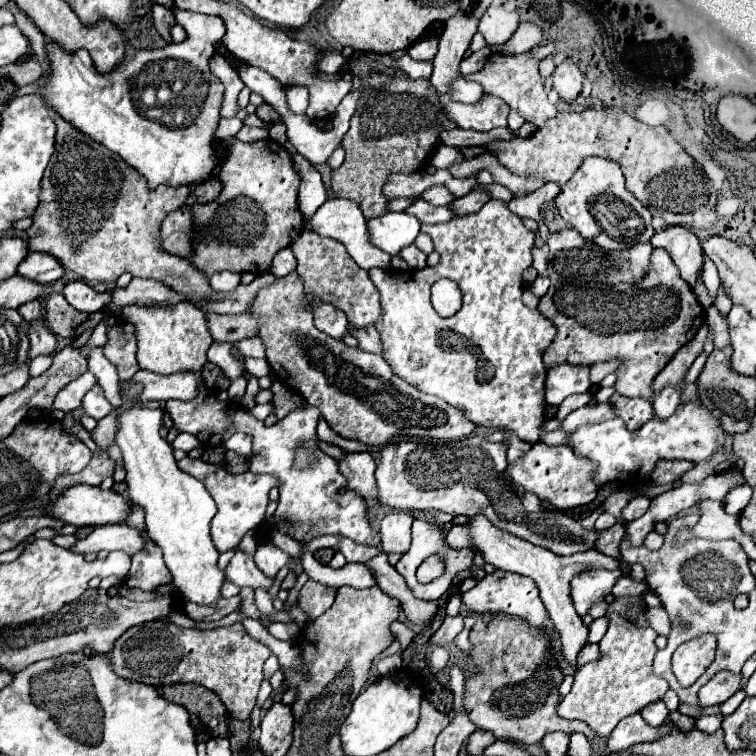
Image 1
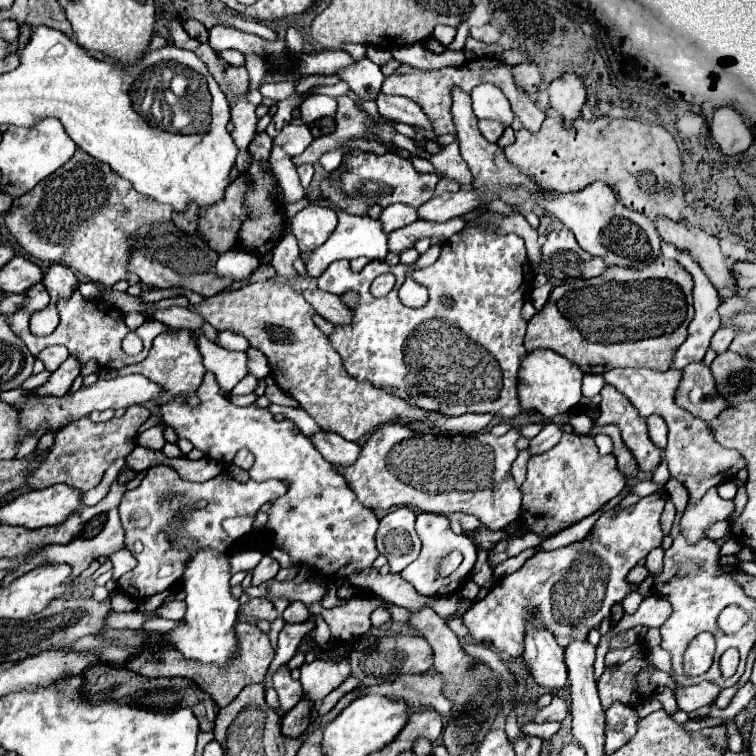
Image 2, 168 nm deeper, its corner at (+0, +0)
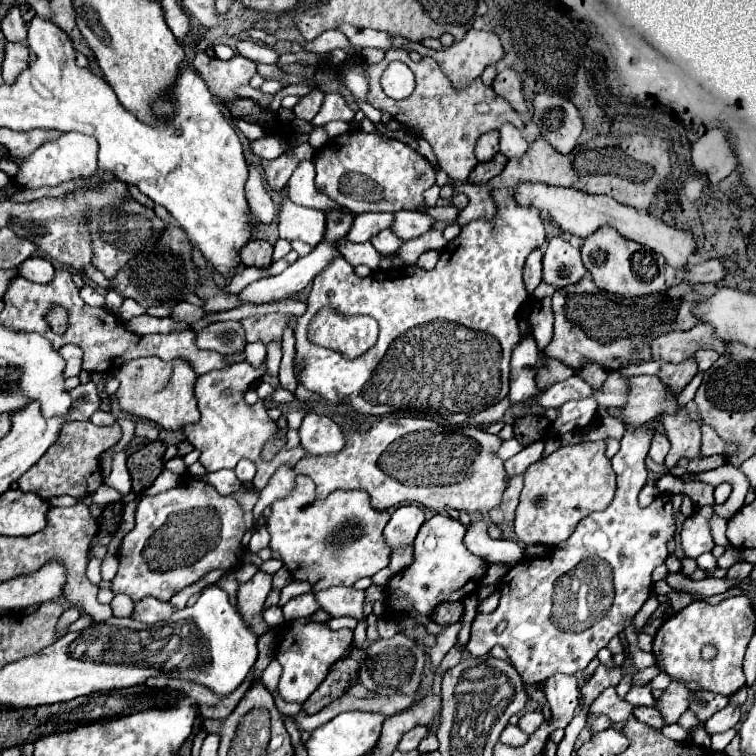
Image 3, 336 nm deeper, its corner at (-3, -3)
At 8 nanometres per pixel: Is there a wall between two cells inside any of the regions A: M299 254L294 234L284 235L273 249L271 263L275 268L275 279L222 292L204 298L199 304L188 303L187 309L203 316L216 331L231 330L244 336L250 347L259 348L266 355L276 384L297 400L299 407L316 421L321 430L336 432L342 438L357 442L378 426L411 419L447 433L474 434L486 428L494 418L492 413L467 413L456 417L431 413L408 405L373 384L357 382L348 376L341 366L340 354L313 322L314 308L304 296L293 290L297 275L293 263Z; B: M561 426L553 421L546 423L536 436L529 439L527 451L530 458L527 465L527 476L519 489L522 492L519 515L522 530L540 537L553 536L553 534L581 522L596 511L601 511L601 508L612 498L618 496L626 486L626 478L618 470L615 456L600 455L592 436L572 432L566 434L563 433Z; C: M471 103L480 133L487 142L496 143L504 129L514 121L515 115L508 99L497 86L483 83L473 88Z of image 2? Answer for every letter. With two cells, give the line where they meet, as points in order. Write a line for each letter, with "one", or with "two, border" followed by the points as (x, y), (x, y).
A: one
B: two, border (563, 433), (546, 451), (530, 457)
C: two, border (478, 120), (480, 118), (495, 119), (505, 127)

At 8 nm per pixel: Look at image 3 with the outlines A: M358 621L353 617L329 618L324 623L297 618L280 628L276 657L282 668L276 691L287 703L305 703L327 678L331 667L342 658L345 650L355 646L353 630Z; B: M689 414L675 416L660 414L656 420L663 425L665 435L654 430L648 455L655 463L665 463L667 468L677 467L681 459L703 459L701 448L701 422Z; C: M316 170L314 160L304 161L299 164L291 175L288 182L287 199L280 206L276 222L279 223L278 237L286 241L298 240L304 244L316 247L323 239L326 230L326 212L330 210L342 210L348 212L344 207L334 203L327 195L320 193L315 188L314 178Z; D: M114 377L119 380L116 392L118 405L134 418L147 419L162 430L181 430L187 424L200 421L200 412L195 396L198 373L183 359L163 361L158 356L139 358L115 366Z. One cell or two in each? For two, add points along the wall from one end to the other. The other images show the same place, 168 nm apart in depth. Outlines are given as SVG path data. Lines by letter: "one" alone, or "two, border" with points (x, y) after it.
A: two, border (323, 623), (333, 630), (344, 627), (352, 630)
B: two, border (665, 434), (670, 447), (664, 462)
C: two, border (287, 198), (297, 204), (309, 206), (324, 213)
D: one

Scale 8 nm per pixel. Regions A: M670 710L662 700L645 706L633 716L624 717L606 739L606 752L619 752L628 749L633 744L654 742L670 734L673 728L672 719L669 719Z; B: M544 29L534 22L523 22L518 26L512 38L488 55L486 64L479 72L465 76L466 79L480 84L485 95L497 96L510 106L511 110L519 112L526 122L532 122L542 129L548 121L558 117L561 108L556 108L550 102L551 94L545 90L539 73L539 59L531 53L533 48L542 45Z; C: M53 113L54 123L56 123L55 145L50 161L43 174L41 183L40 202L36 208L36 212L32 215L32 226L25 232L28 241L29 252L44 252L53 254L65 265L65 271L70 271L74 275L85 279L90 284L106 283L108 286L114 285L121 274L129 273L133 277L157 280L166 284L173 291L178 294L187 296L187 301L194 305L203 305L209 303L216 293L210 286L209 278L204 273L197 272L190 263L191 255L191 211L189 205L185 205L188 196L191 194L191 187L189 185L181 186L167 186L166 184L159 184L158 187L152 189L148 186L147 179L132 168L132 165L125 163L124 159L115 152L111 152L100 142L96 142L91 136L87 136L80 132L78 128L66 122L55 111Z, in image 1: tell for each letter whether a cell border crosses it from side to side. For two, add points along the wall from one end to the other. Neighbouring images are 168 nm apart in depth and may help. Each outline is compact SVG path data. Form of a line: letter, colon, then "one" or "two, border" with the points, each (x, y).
A: two, border (638, 713), (647, 723), (654, 727), (658, 727), (668, 718)
B: two, border (495, 51), (513, 54), (530, 52)
C: two, border (184, 205), (170, 211), (160, 221), (157, 240), (165, 252), (189, 258)

